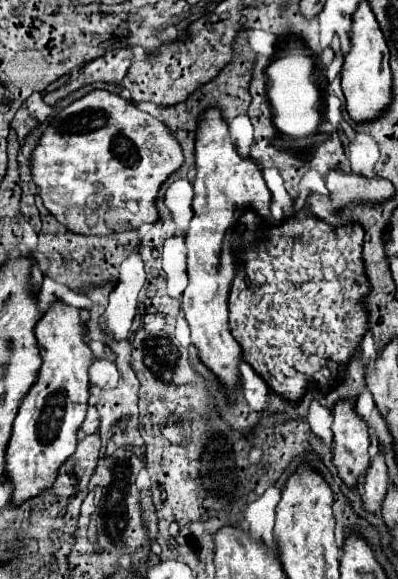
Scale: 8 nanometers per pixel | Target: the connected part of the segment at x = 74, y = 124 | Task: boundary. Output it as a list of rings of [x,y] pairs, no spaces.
[[[92,90],[88,92],[86,96],[82,96],[80,100],[74,100],[72,104],[68,104],[64,110],[60,110],[56,116],[52,116],[48,122],[46,122],[46,128],[44,128],[44,134],[38,142],[38,146],[34,148],[32,152],[32,180],[34,184],[38,186],[40,190],[40,196],[44,200],[44,206],[56,216],[56,220],[60,224],[64,224],[68,230],[72,232],[80,232],[80,234],[98,234],[98,236],[106,236],[106,234],[112,234],[112,232],[126,232],[126,230],[136,230],[140,228],[142,224],[150,224],[158,218],[158,210],[156,210],[156,194],[160,190],[160,184],[176,170],[180,168],[184,162],[184,156],[182,156],[182,150],[180,150],[180,144],[176,142],[176,138],[168,132],[168,128],[154,116],[138,110],[132,102],[124,100],[122,96],[118,94],[112,94],[112,92],[106,92],[106,90]]]

